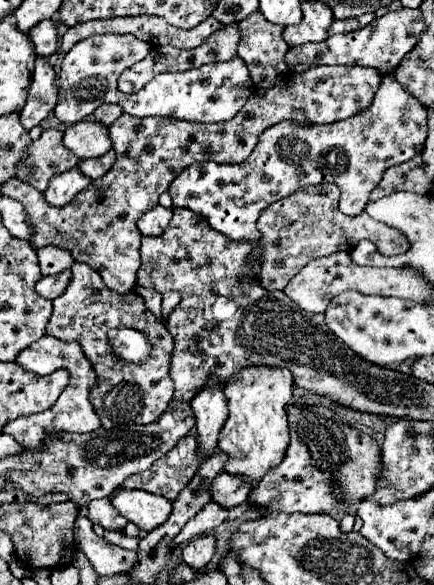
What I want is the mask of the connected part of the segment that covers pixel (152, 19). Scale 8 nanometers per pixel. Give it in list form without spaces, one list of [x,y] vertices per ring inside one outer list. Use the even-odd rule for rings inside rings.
[[[134,16],[134,18],[110,18],[110,20],[90,20],[90,22],[82,22],[82,24],[76,24],[72,28],[66,30],[66,34],[62,36],[60,40],[60,52],[66,54],[70,52],[70,48],[78,42],[78,40],[84,40],[86,36],[92,36],[92,34],[132,34],[148,44],[154,44],[154,46],[160,46],[160,44],[170,44],[170,46],[176,46],[176,48],[196,48],[200,46],[212,32],[216,30],[222,30],[224,24],[220,24],[214,16],[208,16],[206,20],[202,20],[198,26],[190,28],[190,30],[182,30],[182,28],[176,28],[172,24],[168,24],[164,18],[160,16]]]

